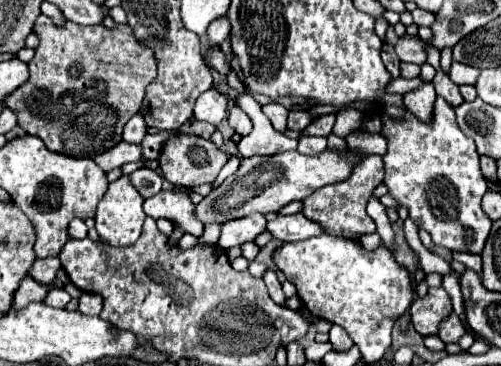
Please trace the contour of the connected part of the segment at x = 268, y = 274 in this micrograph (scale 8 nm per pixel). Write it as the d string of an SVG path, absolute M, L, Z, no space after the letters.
M267 269L267 271L265 271L265 275L263 275L263 281L265 281L267 289L269 289L271 299L273 299L275 303L279 303L279 305L285 305L285 293L283 293L283 289L281 289L281 283L279 283L279 279L277 279L275 271Z

